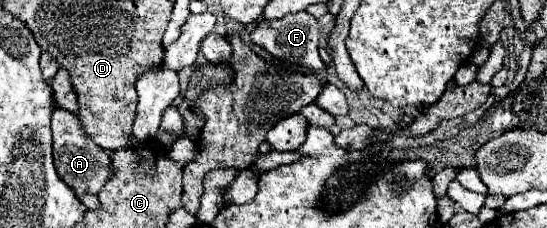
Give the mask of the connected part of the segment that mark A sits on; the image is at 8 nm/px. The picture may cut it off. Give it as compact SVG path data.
M60 107L52 113L52 139L54 139L54 165L60 175L60 179L74 191L74 195L80 199L82 195L98 195L102 187L106 185L106 179L112 175L112 163L110 155L98 147L86 131L82 131L82 123L76 113L62 111Z

